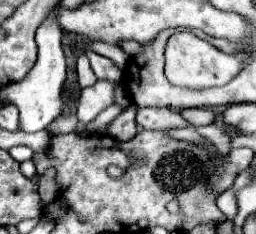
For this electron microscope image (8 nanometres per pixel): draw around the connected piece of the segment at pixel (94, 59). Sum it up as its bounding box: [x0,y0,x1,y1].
[86,50,124,82]

